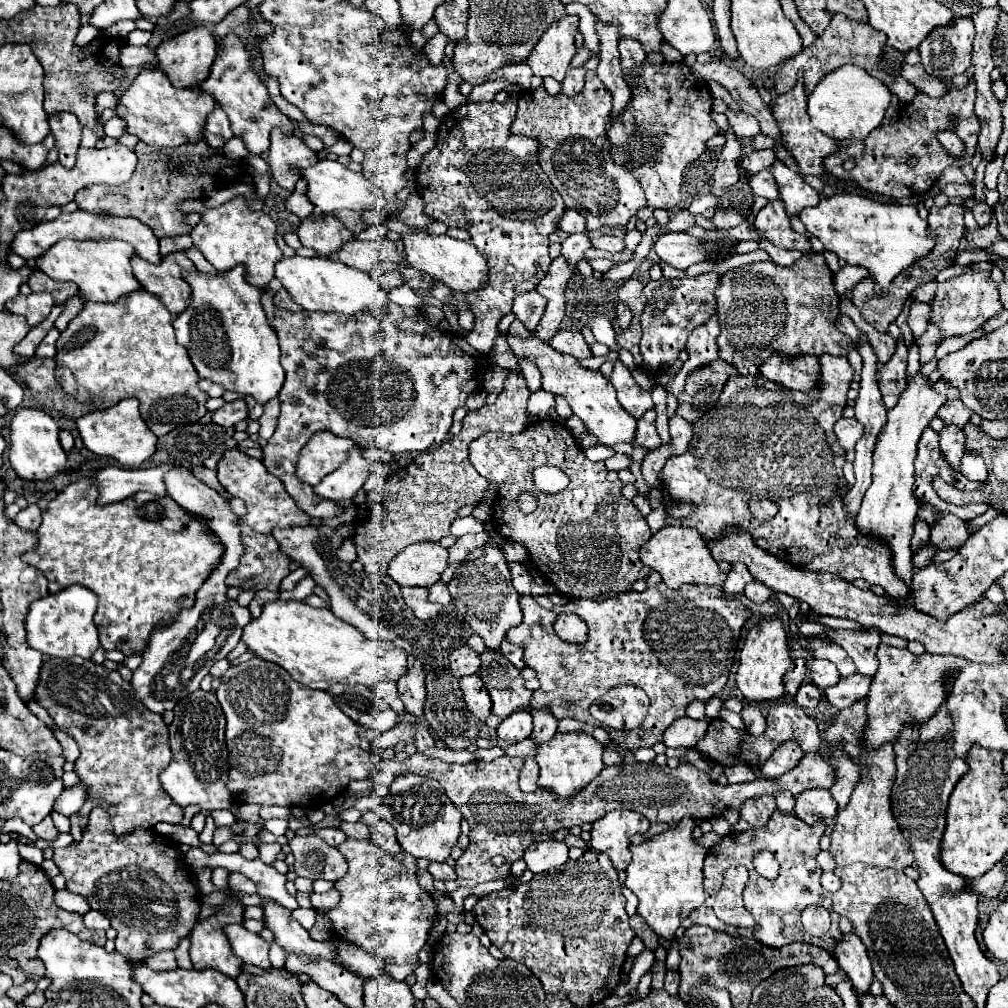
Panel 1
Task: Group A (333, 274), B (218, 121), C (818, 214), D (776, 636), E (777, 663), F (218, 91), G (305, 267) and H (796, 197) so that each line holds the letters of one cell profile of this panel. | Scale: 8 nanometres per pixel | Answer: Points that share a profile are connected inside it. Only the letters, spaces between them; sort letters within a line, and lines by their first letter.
A G
B
C
D E
F
H

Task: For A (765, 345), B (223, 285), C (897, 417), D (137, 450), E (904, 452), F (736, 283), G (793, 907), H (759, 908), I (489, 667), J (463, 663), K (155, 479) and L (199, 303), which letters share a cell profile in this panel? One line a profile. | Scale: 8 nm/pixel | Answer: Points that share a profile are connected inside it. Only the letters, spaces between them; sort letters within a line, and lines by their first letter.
A F
B L
C E
D
G H
I
J
K

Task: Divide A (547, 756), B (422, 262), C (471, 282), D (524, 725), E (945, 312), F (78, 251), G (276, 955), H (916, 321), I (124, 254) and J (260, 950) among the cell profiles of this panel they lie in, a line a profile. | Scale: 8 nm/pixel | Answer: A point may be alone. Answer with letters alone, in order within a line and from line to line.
A
B C
D
E
F I
G
H
J

